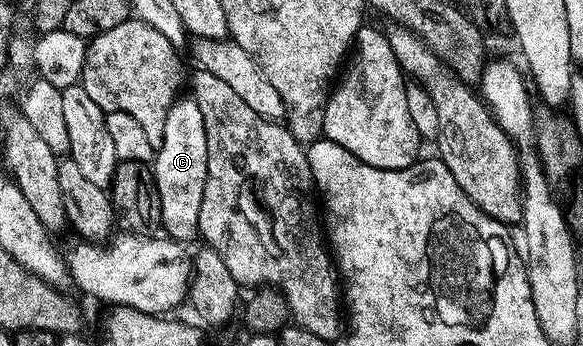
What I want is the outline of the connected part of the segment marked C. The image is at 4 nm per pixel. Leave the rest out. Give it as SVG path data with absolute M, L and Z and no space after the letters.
M196 97L173 99L165 117L163 140L156 147L151 163L155 187L155 206L161 209L161 226L168 237L182 243L198 237L199 208L205 199L205 181L209 178L209 153L203 112Z

